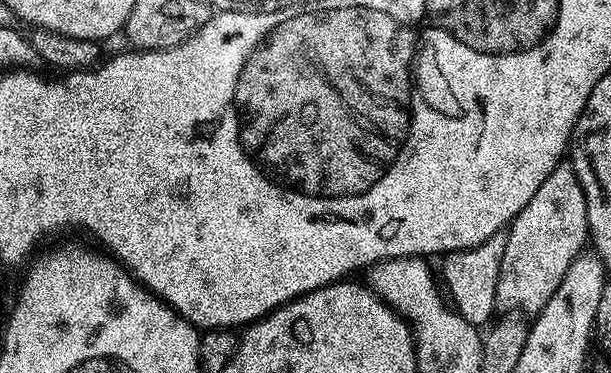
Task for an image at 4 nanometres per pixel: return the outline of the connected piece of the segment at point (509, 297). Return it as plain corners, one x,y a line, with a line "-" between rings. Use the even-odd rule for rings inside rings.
562,161
542,181
538,193
530,197
526,209
512,218
506,231
506,247
498,277
497,304
504,309
535,313
554,297
566,269
585,250
589,242
586,197
571,162
-
585,243
585,247
584,247
-
521,307
521,308
520,308
-
529,311
529,312
528,312

